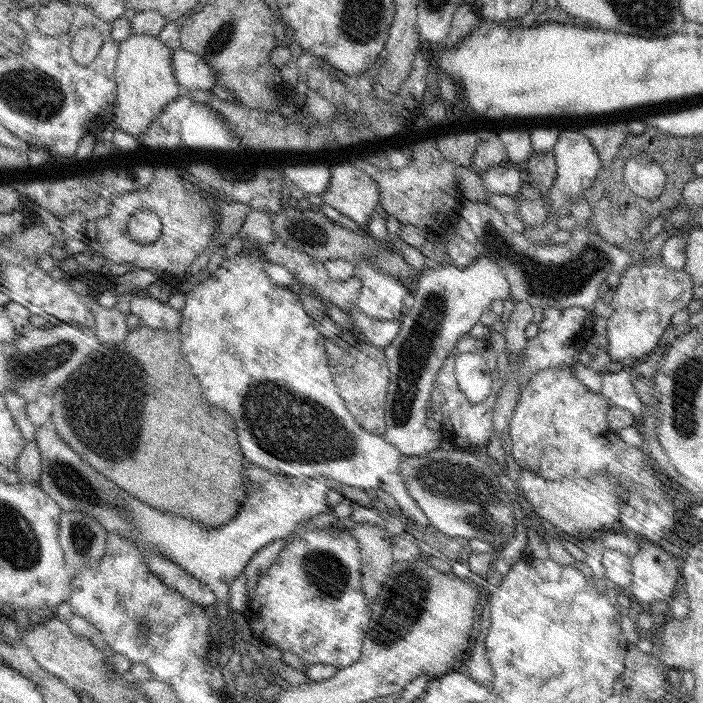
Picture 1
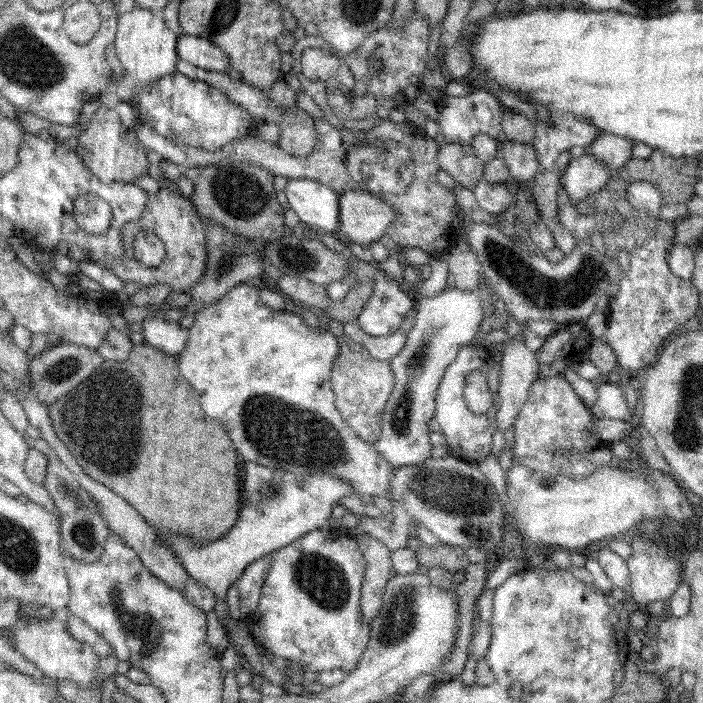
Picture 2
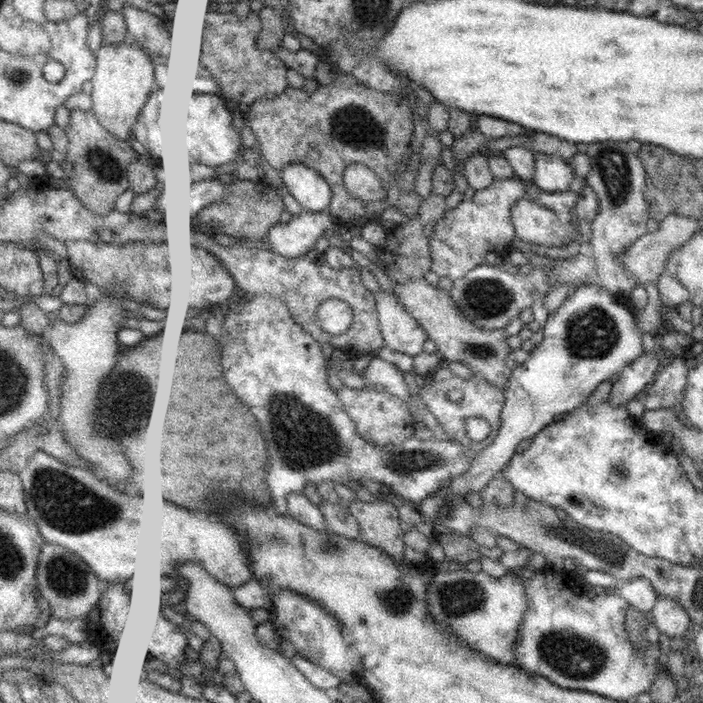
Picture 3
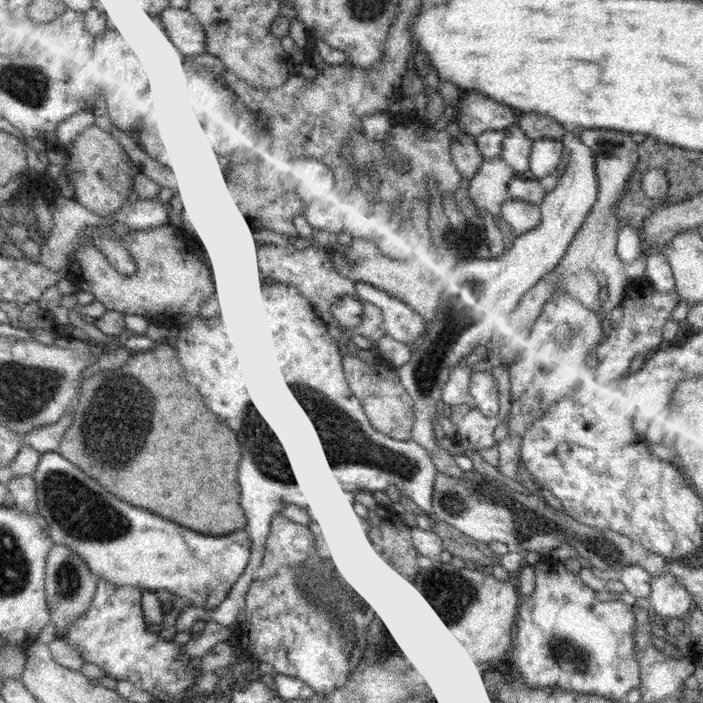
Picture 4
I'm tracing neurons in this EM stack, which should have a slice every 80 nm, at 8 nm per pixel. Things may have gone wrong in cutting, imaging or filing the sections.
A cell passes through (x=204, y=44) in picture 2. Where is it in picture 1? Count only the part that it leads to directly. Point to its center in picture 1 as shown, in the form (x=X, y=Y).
(x=192, y=72)

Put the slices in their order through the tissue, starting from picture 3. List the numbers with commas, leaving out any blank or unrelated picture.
3, 4, 1, 2

